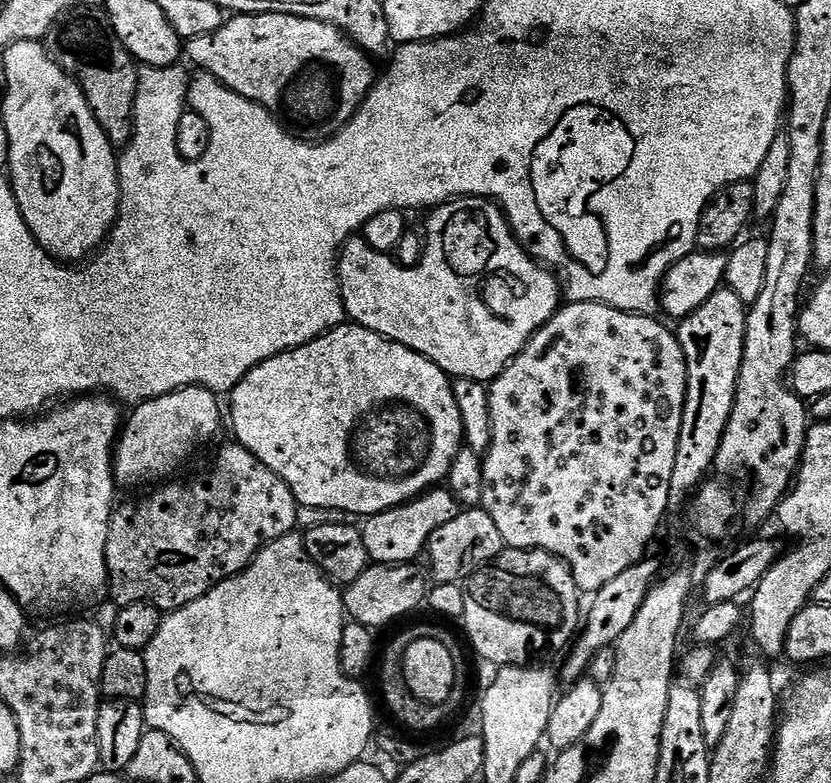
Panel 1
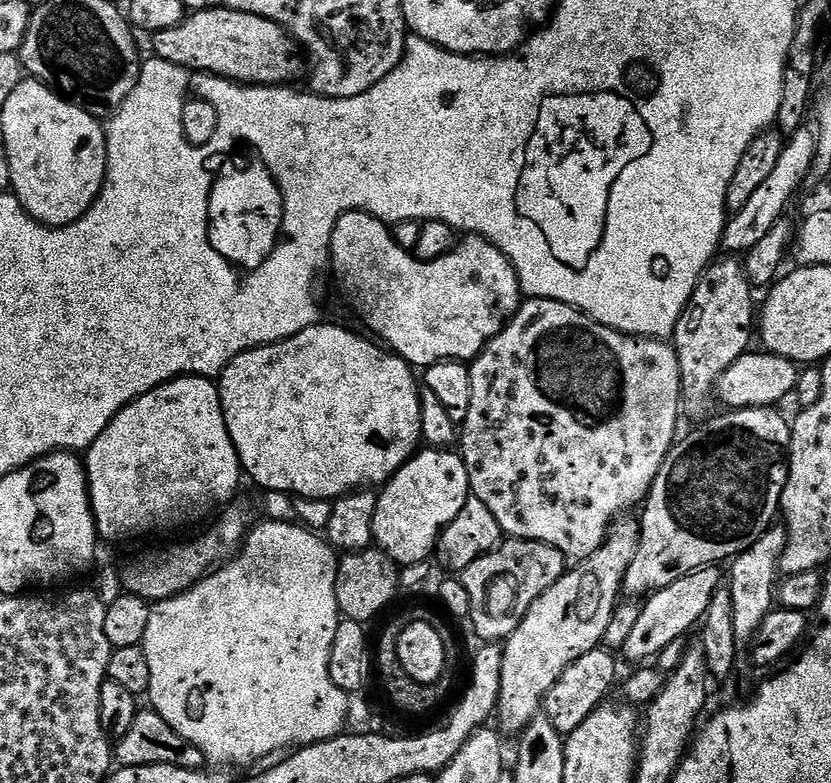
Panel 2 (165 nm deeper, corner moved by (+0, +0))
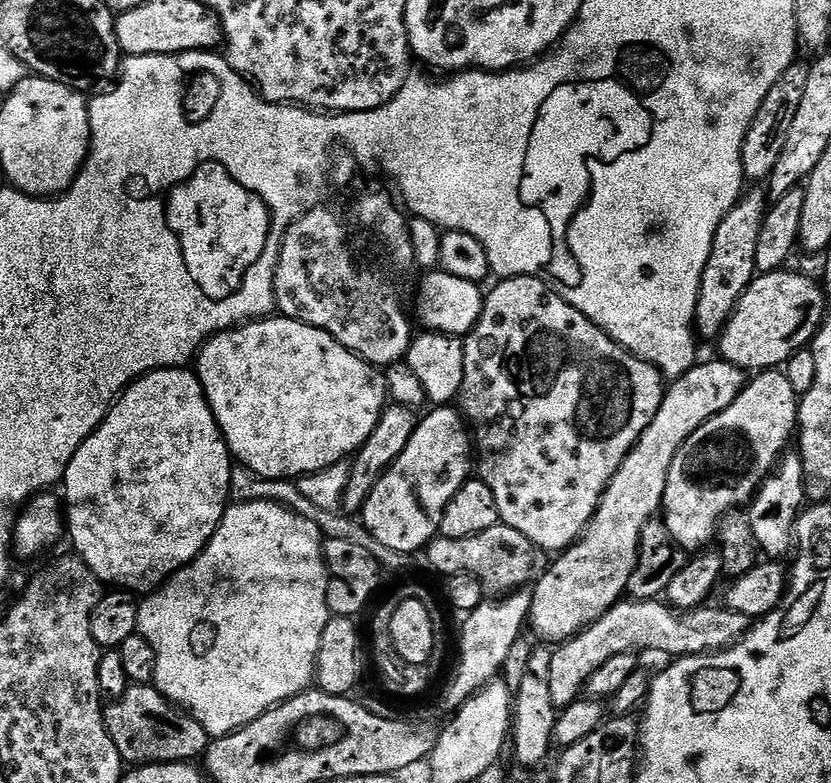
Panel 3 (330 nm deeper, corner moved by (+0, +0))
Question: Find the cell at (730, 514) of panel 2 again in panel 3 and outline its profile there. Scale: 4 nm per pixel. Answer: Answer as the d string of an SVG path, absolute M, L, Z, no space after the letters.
M765 370L759 374L753 375L751 379L744 385L744 389L738 394L738 398L734 398L734 402L730 402L730 406L726 410L722 410L722 414L718 414L714 418L710 418L702 426L698 426L698 430L694 430L694 434L690 434L690 438L686 438L686 442L682 442L682 446L678 450L678 454L674 454L674 462L670 462L670 474L666 474L666 490L664 491L664 502L662 505L662 517L664 516L664 524L667 535L670 537L671 543L677 549L685 548L688 554L696 554L701 550L707 549L711 540L717 539L721 524L724 523L725 516L729 512L739 509L741 506L751 505L753 498L756 497L756 491L764 485L764 479L771 476L776 465L779 464L781 456L784 455L788 444L793 443L794 433L798 428L798 397L796 391L790 387L790 382L784 377L783 371Z

